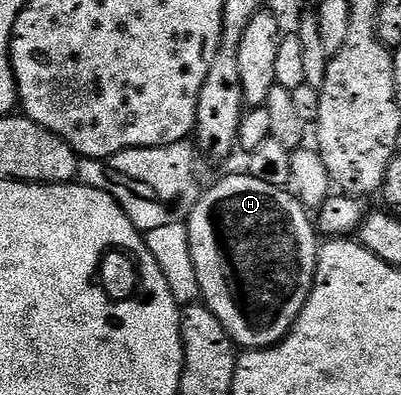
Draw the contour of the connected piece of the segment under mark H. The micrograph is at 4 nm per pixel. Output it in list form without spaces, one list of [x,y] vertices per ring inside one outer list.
[[[240,173],[225,176],[208,191],[206,188],[187,216],[189,253],[193,257],[202,302],[221,321],[236,348],[258,349],[280,343],[291,332],[291,326],[311,295],[321,239],[312,216],[310,219],[307,215],[310,215],[308,208],[290,190],[265,185],[257,177]]]

